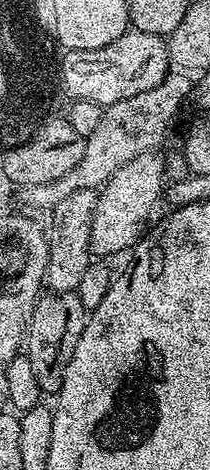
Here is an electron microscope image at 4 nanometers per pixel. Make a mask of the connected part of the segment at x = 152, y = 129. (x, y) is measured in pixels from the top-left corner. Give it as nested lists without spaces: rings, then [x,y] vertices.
[[[170,72],[163,83],[159,83],[159,87],[153,87],[151,91],[139,91],[139,95],[131,95],[131,99],[119,99],[119,103],[104,106],[99,127],[95,127],[95,131],[85,138],[83,159],[79,159],[79,163],[71,167],[67,175],[51,179],[51,183],[20,186],[22,203],[33,209],[52,211],[59,203],[63,203],[63,199],[75,195],[75,191],[100,190],[109,177],[123,167],[123,163],[129,163],[144,153],[154,152],[158,148],[156,145],[164,139],[169,124],[176,119],[181,104],[189,97],[189,81],[185,77],[188,76],[184,72]]]

